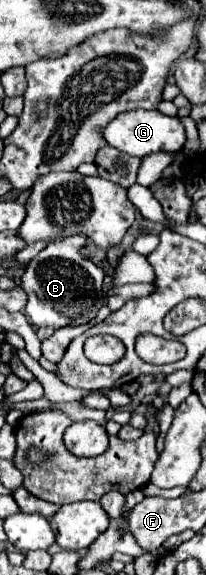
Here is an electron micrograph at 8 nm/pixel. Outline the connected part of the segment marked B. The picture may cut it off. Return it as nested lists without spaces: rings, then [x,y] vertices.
[[[80,236],[66,238],[62,242],[52,242],[28,262],[22,274],[22,288],[28,296],[24,314],[30,318],[32,326],[62,328],[62,326],[86,324],[104,306],[104,294],[102,294],[104,272],[100,266],[96,266],[94,262],[86,260],[80,254],[80,246],[84,244],[86,238]]]

